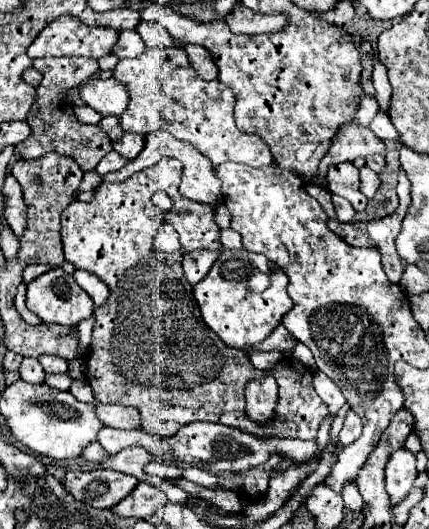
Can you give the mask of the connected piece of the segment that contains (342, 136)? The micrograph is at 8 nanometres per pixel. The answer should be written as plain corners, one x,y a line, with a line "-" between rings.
350,121
348,125
342,125
338,133
332,137
332,145
320,161
318,179
315,179
313,184
326,188
326,167
330,163
354,161
356,157
368,157
376,153
386,155
384,143
370,129
358,125
356,121

